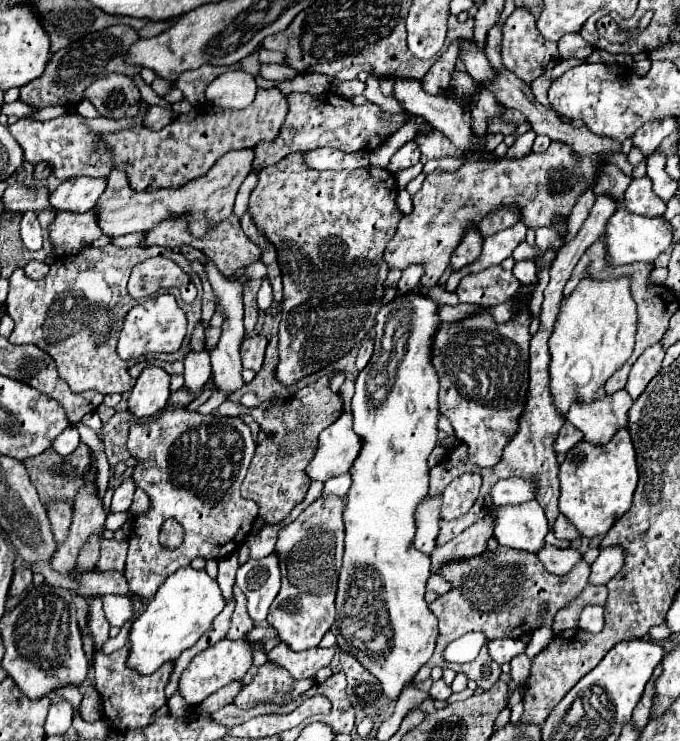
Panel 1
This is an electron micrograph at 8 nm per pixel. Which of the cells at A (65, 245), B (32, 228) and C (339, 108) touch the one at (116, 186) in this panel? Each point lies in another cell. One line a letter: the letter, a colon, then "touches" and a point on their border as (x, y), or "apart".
A: touches (97, 220)
B: apart
C: touches (252, 160)

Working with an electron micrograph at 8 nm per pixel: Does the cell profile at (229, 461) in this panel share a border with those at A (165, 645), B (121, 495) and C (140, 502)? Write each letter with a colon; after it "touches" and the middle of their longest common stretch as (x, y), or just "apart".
A: touches (166, 578)
B: touches (133, 481)
C: touches (149, 501)

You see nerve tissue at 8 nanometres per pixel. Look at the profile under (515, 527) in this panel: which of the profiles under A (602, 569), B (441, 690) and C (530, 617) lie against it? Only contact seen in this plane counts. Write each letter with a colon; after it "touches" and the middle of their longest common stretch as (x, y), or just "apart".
A: apart
B: apart
C: touches (518, 549)

